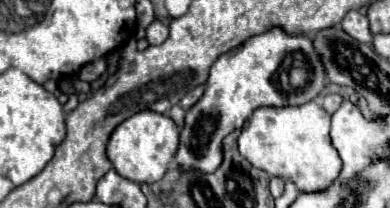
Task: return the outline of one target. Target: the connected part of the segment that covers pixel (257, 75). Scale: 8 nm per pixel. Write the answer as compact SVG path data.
M272 27L260 35L250 37L242 45L234 47L232 51L218 57L218 61L210 69L210 77L206 81L206 91L200 101L186 111L186 127L180 133L180 147L176 153L178 163L184 169L198 169L204 173L212 173L216 165L222 161L222 139L244 125L244 121L254 113L258 107L298 107L304 103L314 101L326 87L328 75L320 55L314 49L314 37L310 35L292 35L280 27Z

